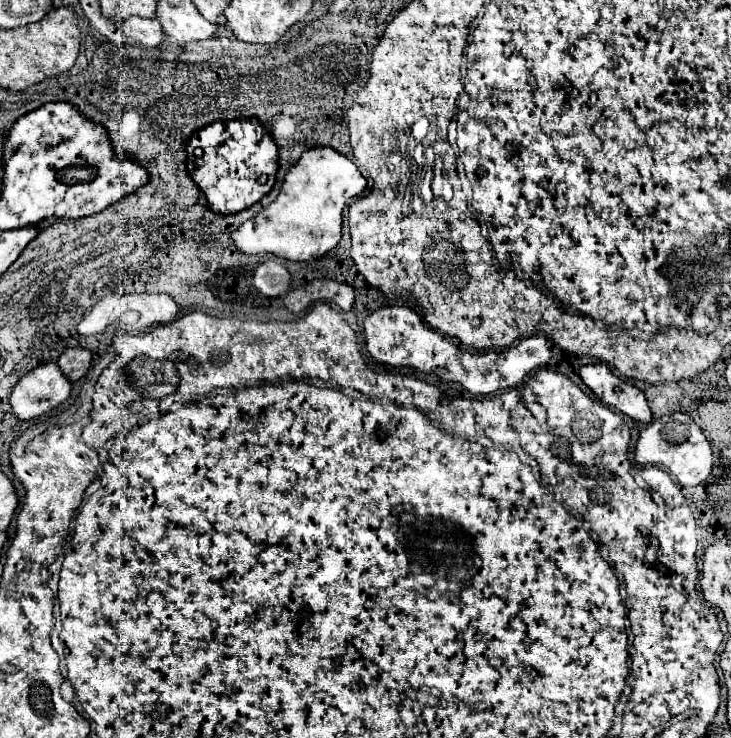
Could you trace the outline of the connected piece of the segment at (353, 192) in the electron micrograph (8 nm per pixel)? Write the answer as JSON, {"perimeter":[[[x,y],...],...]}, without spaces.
{"perimeter":[[[315,146],[289,168],[281,194],[255,218],[241,224],[231,240],[241,254],[275,254],[291,262],[309,262],[341,240],[341,214],[347,200],[363,194],[367,180],[357,166],[329,146]]]}

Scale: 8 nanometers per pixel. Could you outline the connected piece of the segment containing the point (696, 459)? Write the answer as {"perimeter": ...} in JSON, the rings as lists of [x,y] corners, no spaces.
{"perimeter":[[[673,412],[661,416],[659,420],[647,424],[641,430],[639,440],[635,444],[635,460],[639,464],[651,464],[669,470],[679,480],[681,486],[699,486],[707,482],[711,474],[713,452],[709,440],[701,432],[701,428],[693,422],[693,418],[683,412]]]}

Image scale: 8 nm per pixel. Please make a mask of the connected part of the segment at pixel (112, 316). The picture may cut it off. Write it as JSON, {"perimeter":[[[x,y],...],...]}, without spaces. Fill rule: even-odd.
{"perimeter":[[[109,294],[103,300],[99,300],[93,306],[93,310],[79,322],[77,332],[81,336],[101,334],[101,332],[105,332],[105,328],[109,324],[123,318],[127,330],[137,334],[137,332],[143,332],[145,328],[149,328],[153,324],[169,324],[169,322],[173,322],[177,318],[177,314],[179,314],[179,306],[173,302],[173,298],[169,294],[123,294],[123,296]]]}

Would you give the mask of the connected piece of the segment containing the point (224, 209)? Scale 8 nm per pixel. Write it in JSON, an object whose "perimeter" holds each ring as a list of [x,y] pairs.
{"perimeter":[[[255,118],[215,122],[197,130],[187,140],[185,154],[187,172],[215,214],[235,214],[251,208],[275,184],[277,146]]]}

